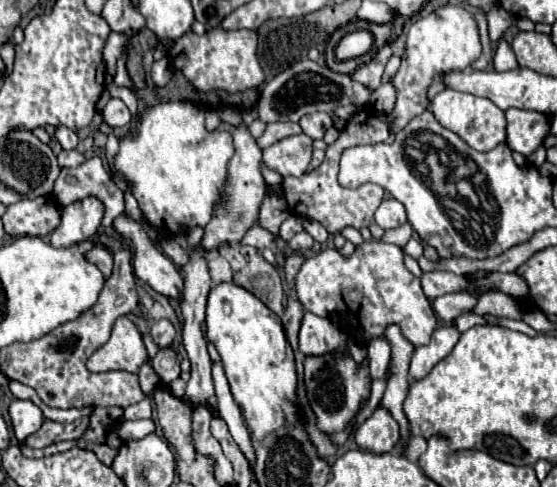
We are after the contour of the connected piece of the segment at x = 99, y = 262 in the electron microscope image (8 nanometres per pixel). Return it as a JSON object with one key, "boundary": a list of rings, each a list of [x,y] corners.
{"boundary":[[[91,248],[91,252],[87,252],[87,260],[93,262],[95,266],[99,266],[99,270],[109,278],[111,270],[113,270],[113,256],[103,250],[103,248]]]}

